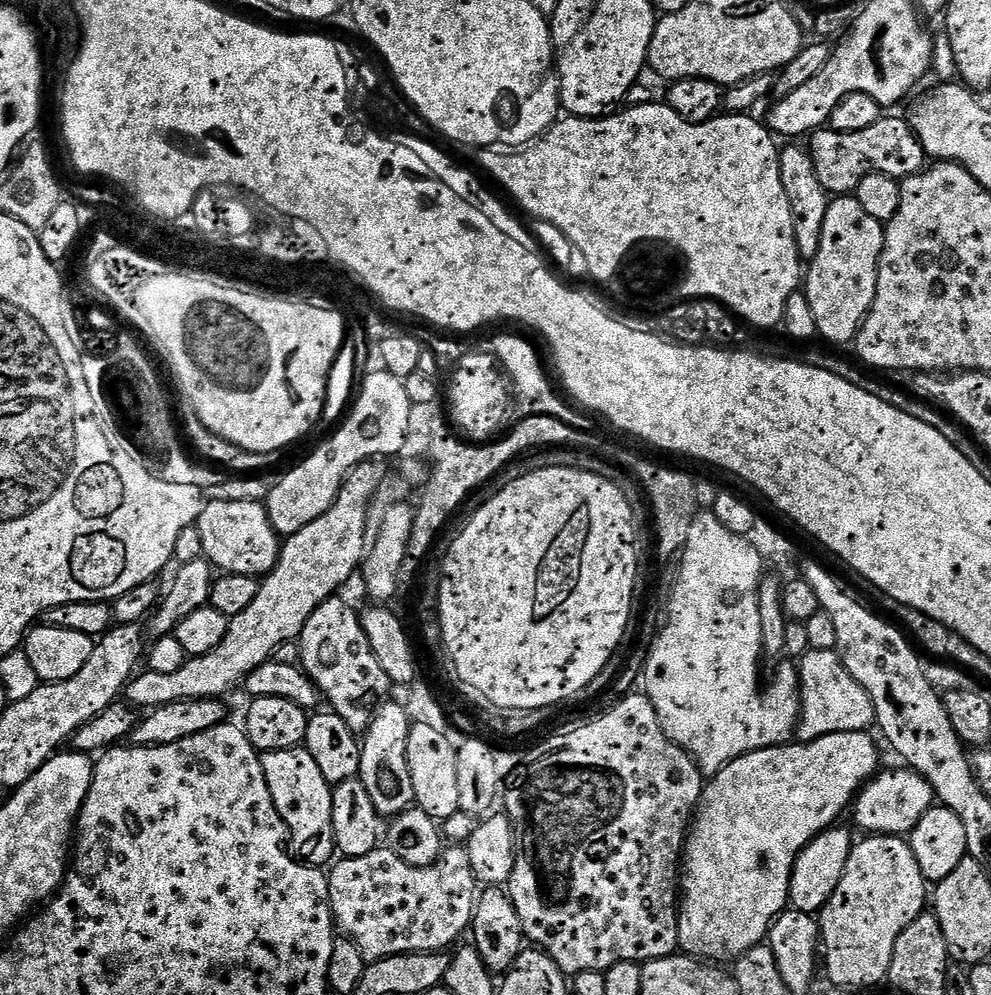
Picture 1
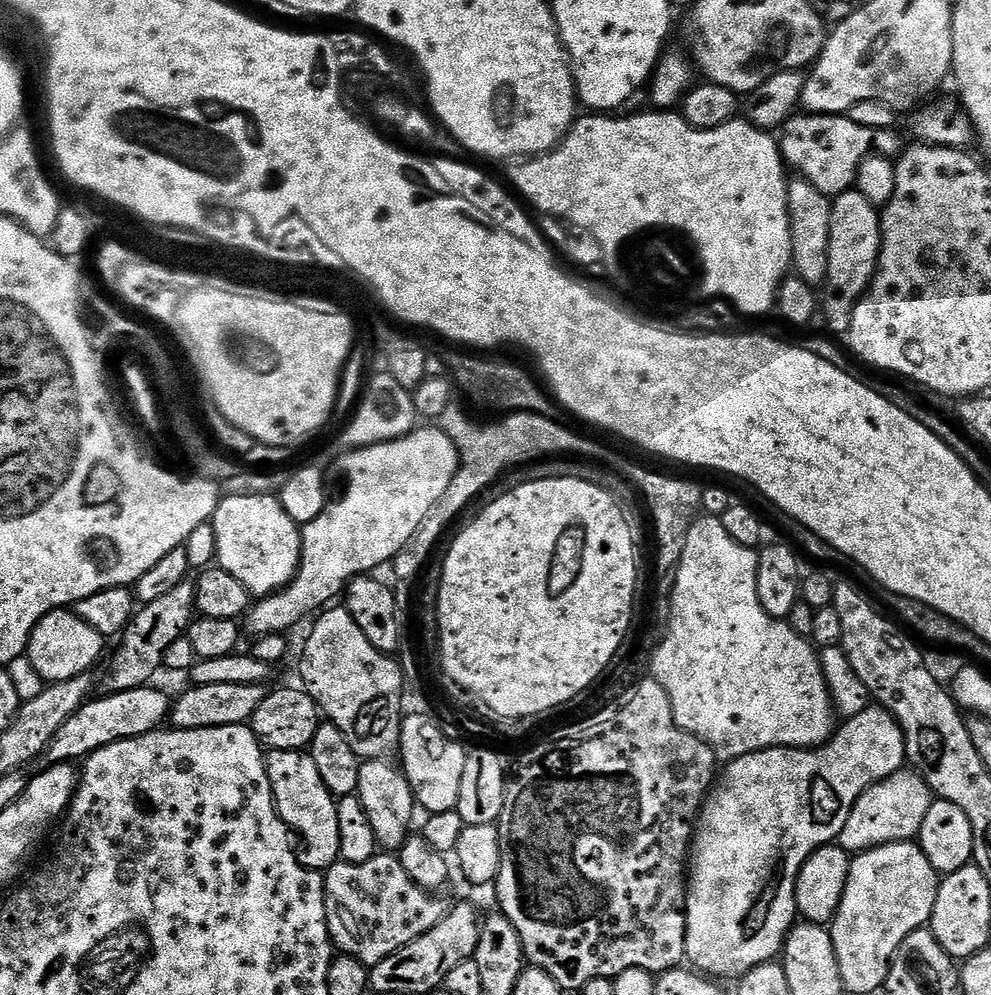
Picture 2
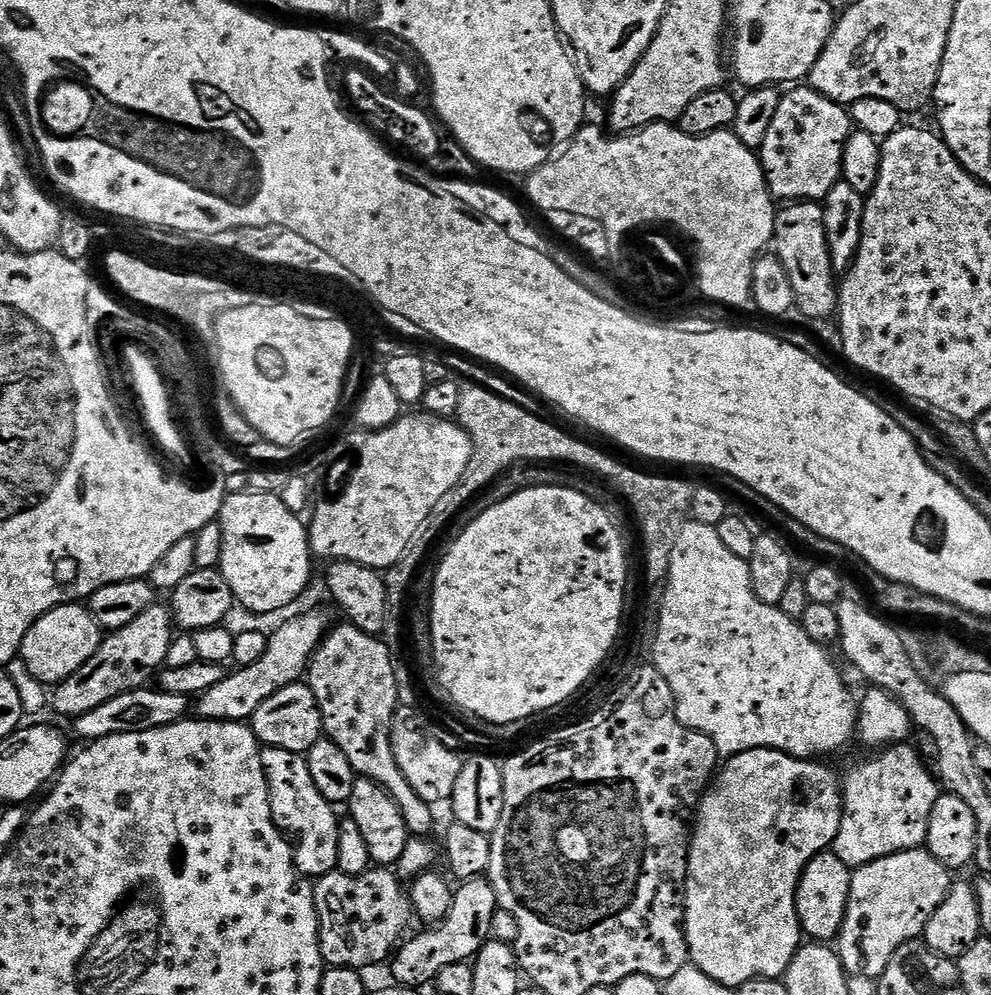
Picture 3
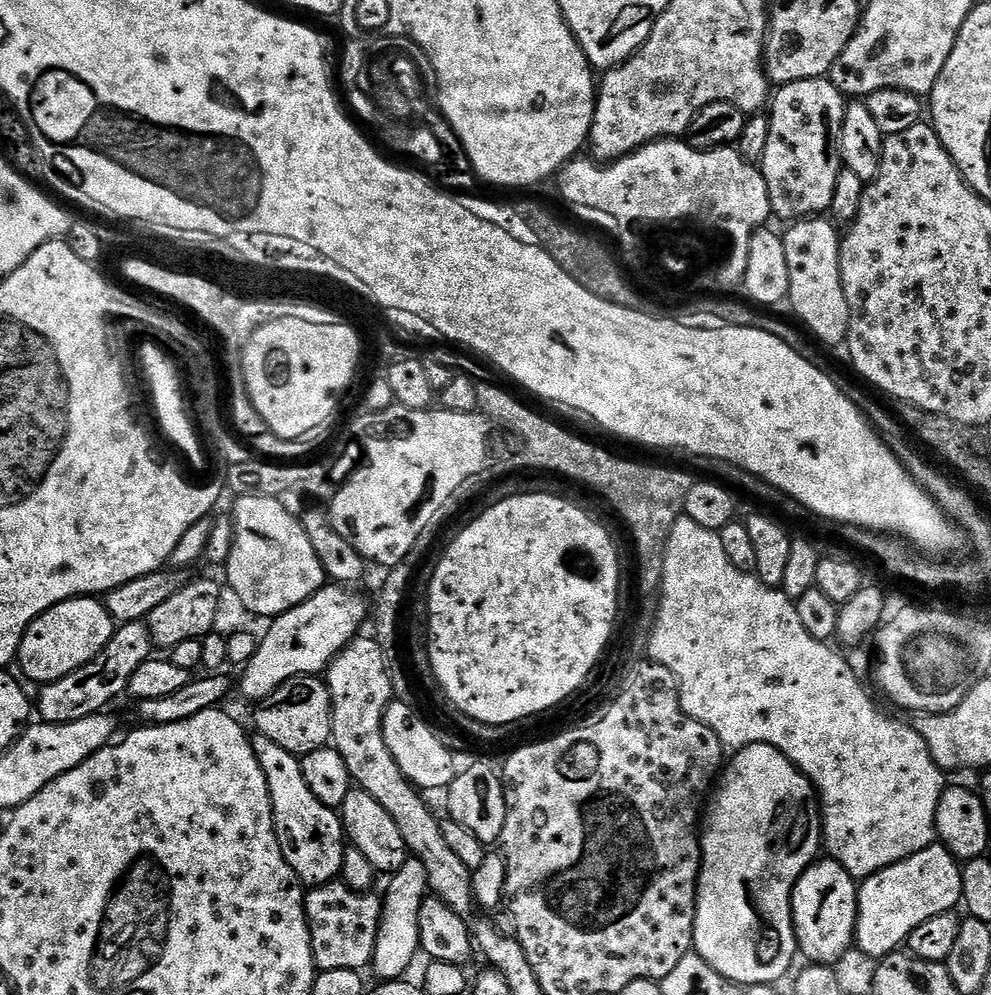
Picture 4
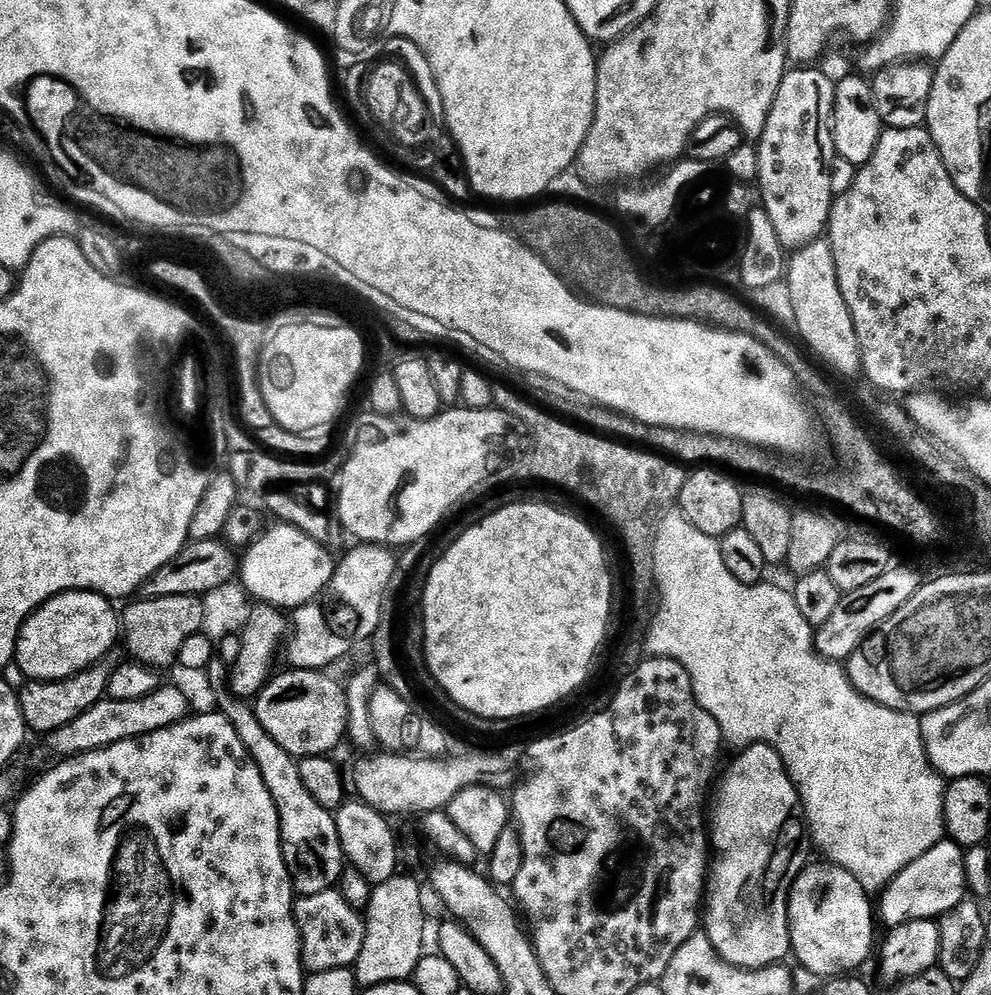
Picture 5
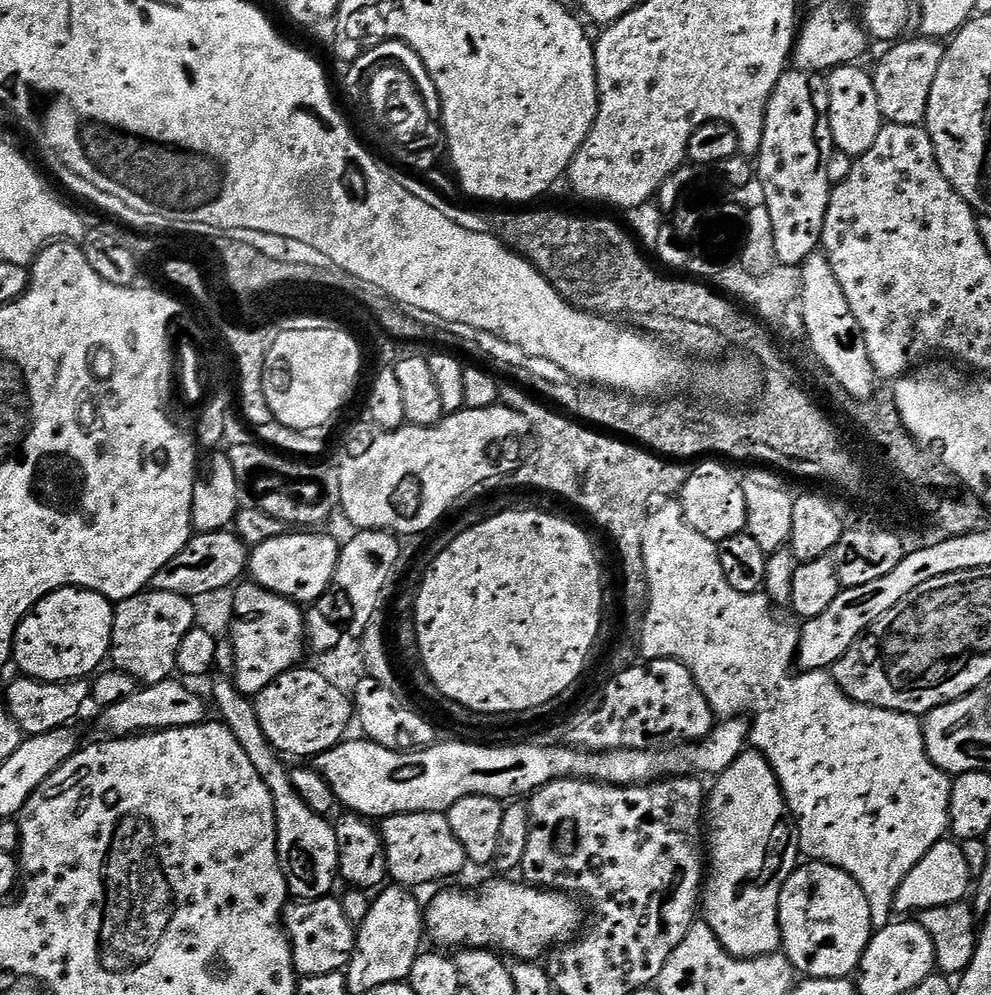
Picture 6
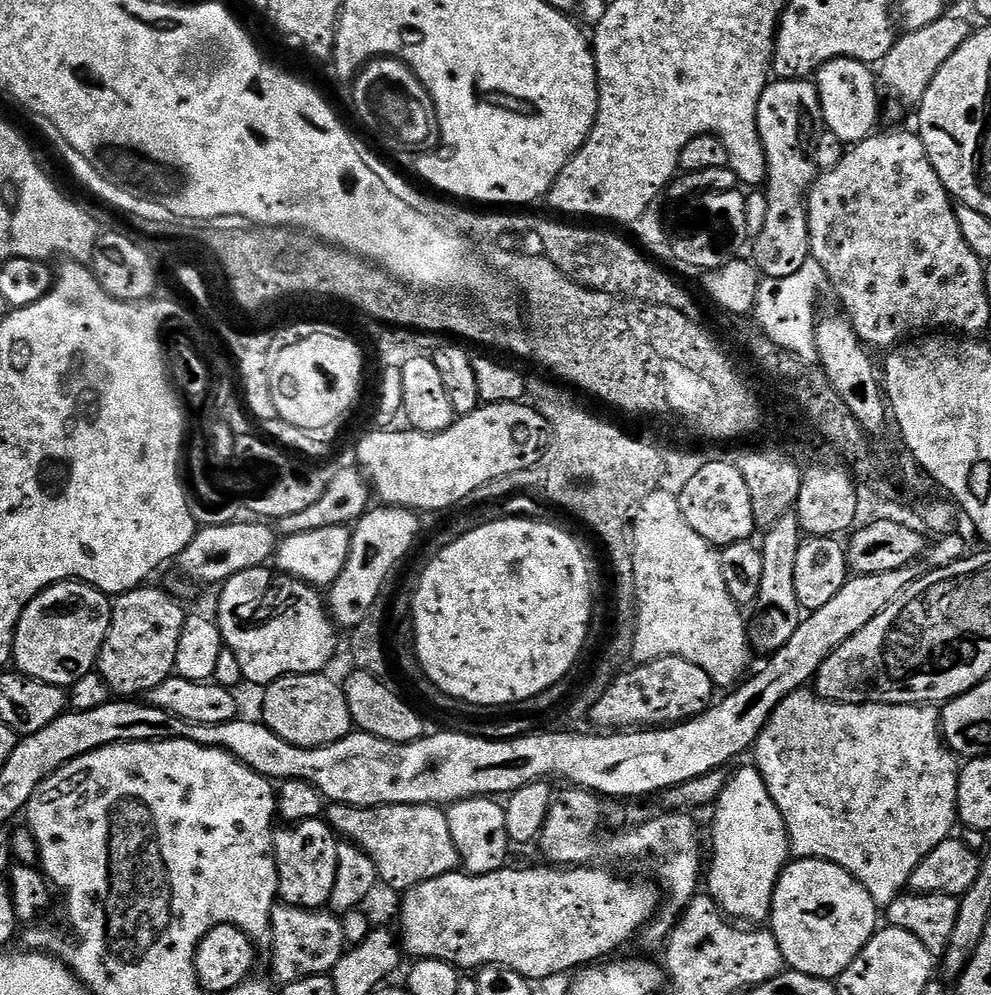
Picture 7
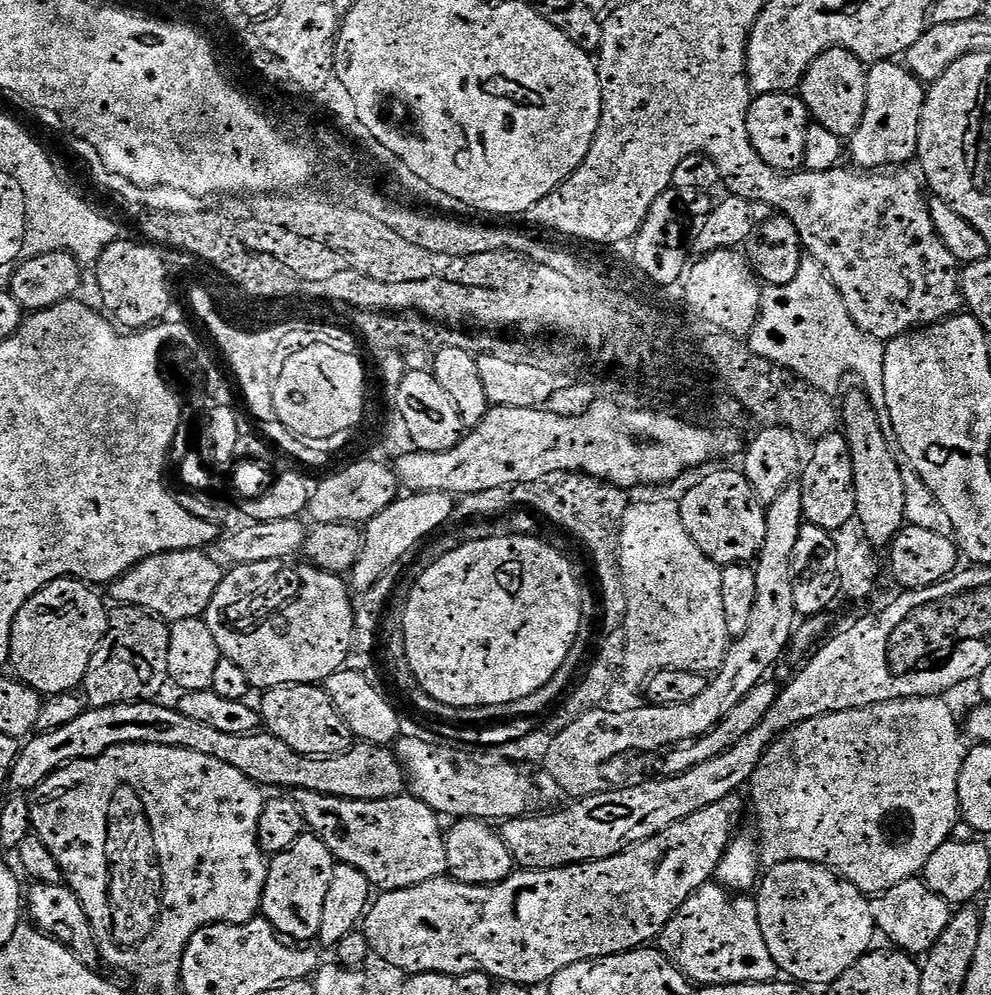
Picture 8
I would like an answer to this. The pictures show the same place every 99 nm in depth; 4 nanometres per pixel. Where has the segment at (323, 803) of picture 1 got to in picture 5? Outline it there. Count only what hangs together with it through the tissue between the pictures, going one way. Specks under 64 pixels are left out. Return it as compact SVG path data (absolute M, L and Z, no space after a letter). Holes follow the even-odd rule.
M225 694L220 700L222 715L238 730L238 738L242 738L242 746L248 751L249 760L253 760L262 774L262 782L266 782L266 790L270 790L270 798L274 798L274 806L280 819L280 841L284 851L284 861L288 873L292 875L292 887L300 896L322 894L322 890L336 888L340 875L345 870L344 851L338 838L338 826L335 815L327 812L306 790L302 782L302 774L297 757L292 756L266 730L262 722L254 719L254 712L247 703L241 702L231 694Z

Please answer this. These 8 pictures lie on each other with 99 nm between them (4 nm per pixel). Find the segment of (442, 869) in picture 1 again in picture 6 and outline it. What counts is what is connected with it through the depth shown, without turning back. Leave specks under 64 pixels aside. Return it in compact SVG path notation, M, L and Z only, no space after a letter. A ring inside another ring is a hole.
M329 894L317 900L297 900L284 905L282 923L292 947L292 961L297 977L343 973L348 967L356 945L356 928L346 918L339 899Z

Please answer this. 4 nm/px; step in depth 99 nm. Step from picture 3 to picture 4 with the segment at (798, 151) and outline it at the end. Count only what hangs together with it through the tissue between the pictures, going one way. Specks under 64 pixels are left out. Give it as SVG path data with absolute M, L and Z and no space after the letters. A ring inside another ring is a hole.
M831 79L803 80L779 85L770 100L769 138L765 154L758 167L764 173L766 190L770 194L772 216L783 222L795 222L810 216L827 213L832 206L838 174L842 171L840 159L840 131L844 121L846 97L832 85Z

